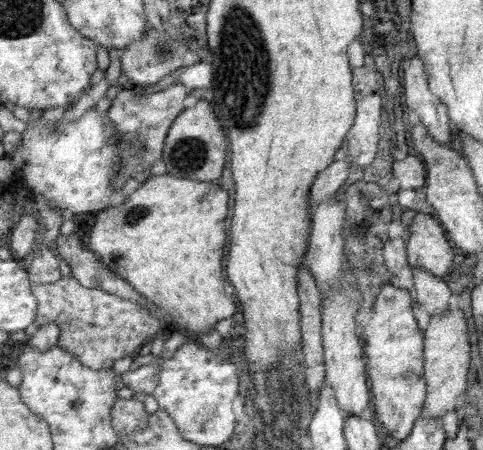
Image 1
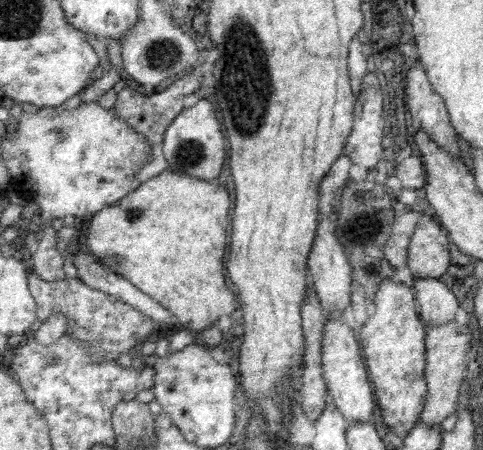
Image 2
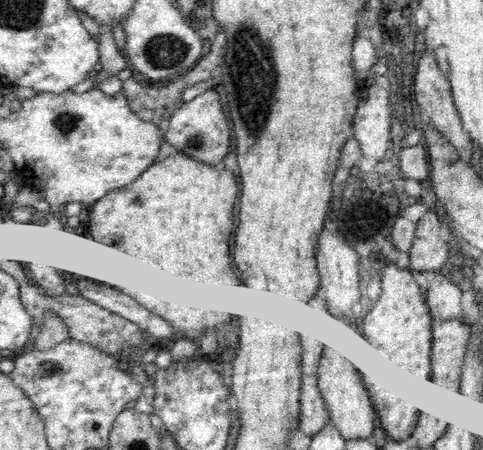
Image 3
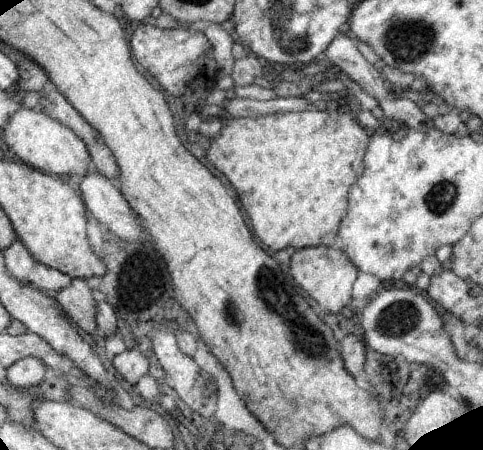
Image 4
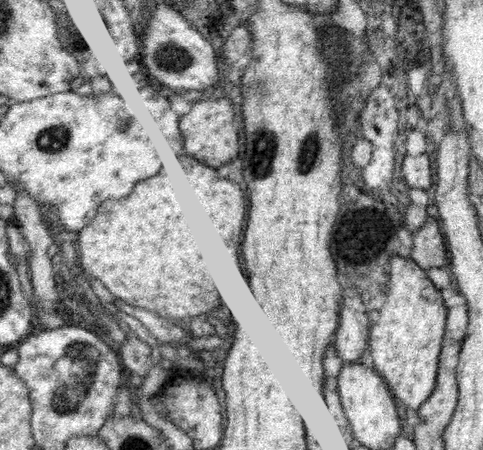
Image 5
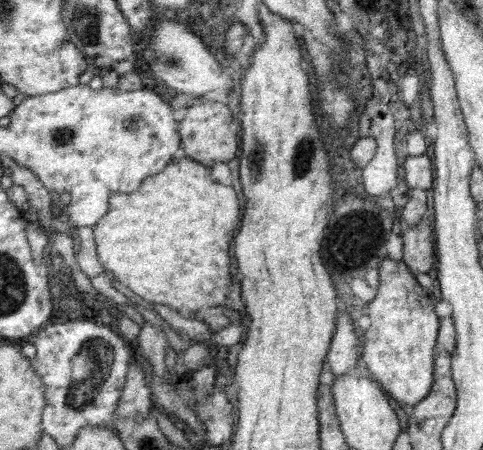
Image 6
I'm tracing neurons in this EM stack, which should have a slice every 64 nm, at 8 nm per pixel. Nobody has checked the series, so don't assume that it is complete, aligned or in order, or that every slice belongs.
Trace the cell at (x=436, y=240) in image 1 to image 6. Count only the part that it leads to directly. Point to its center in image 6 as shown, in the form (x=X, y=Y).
(x=419, y=242)

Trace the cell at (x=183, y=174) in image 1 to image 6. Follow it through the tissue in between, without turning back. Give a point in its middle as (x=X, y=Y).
(x=209, y=133)

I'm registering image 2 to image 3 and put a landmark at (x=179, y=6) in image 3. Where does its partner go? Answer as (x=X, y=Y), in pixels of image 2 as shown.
(x=177, y=11)

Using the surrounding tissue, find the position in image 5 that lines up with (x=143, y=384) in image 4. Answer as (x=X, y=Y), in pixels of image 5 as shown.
(x=415, y=149)

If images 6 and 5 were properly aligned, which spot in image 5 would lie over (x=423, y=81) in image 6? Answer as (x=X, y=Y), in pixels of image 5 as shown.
(x=432, y=77)

